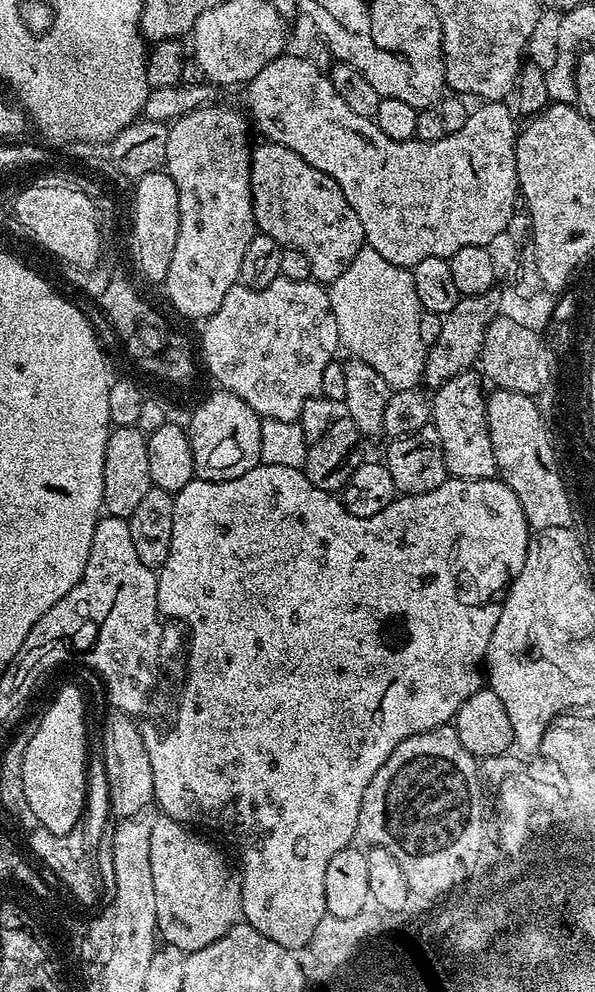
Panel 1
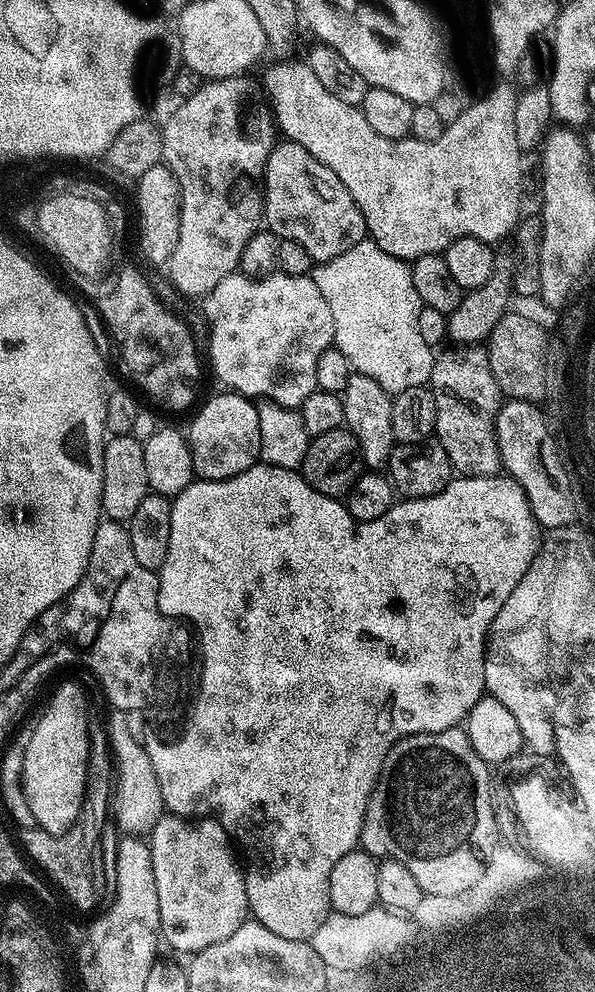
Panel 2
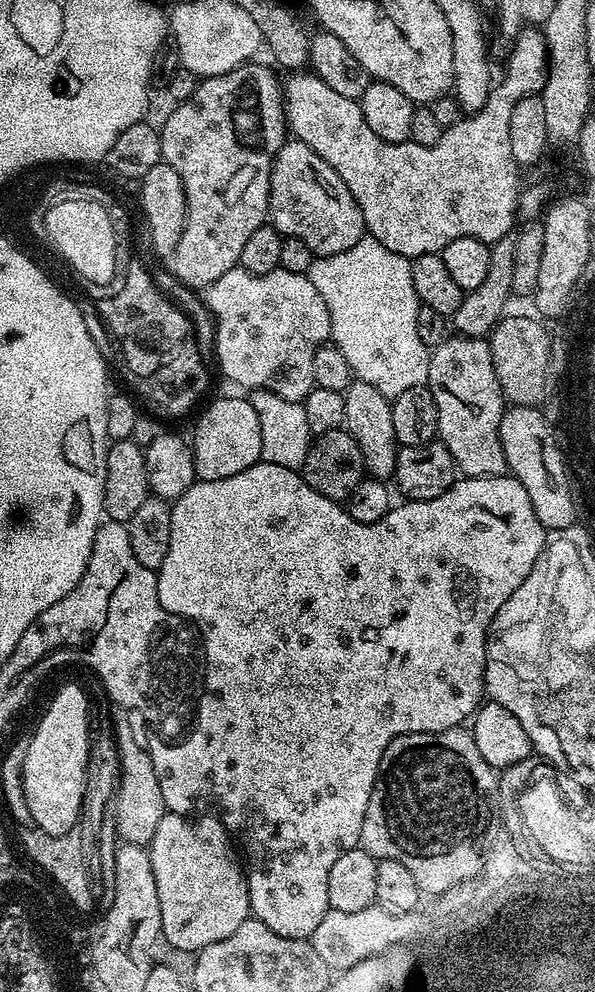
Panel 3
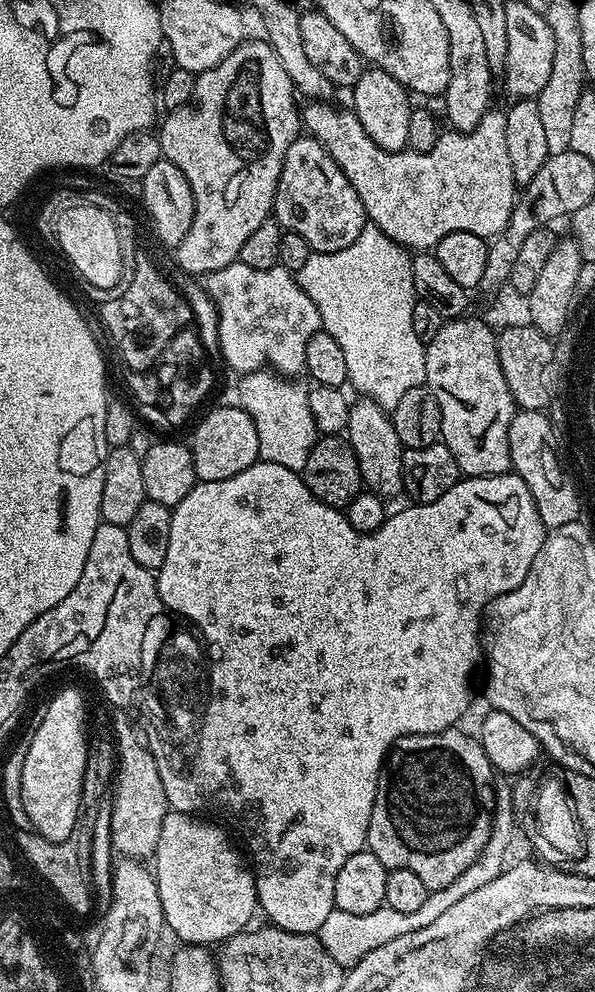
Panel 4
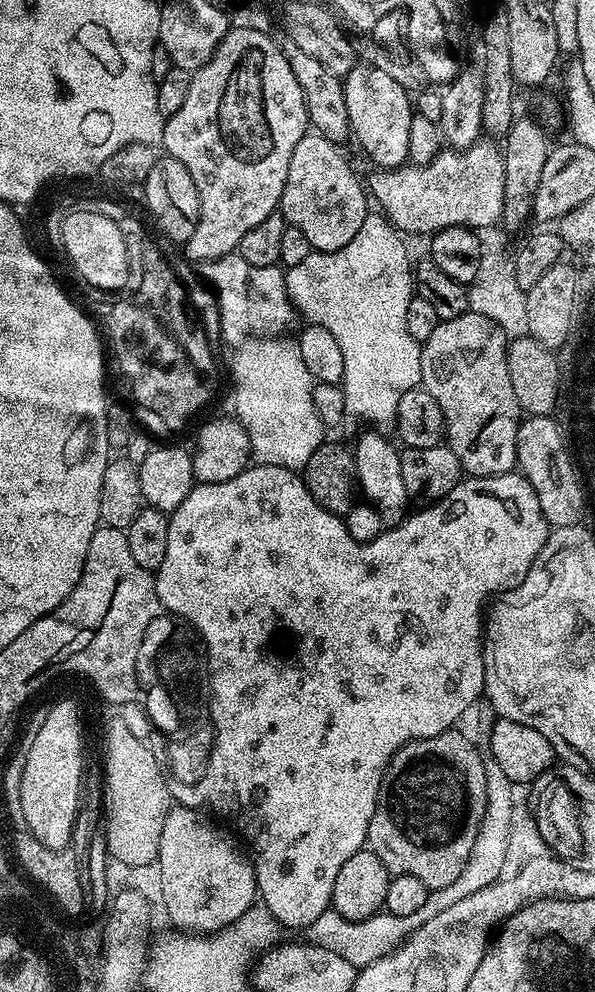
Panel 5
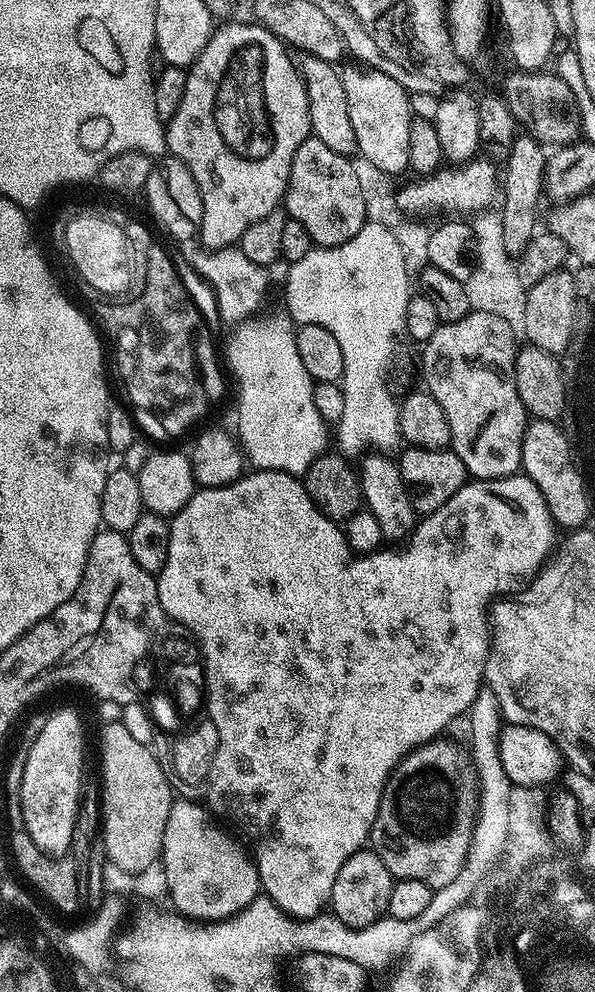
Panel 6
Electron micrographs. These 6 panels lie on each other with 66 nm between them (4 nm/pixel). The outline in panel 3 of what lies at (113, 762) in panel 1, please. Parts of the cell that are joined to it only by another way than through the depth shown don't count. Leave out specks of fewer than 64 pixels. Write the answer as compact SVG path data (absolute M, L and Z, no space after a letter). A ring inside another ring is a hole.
M120 714L114 720L114 735L120 754L120 770L118 773L118 791L114 796L116 804L116 832L126 844L151 845L154 830L158 830L158 822L166 814L162 802L162 786L158 786L158 774L154 770L152 753L136 741L136 732L127 720L127 715Z

